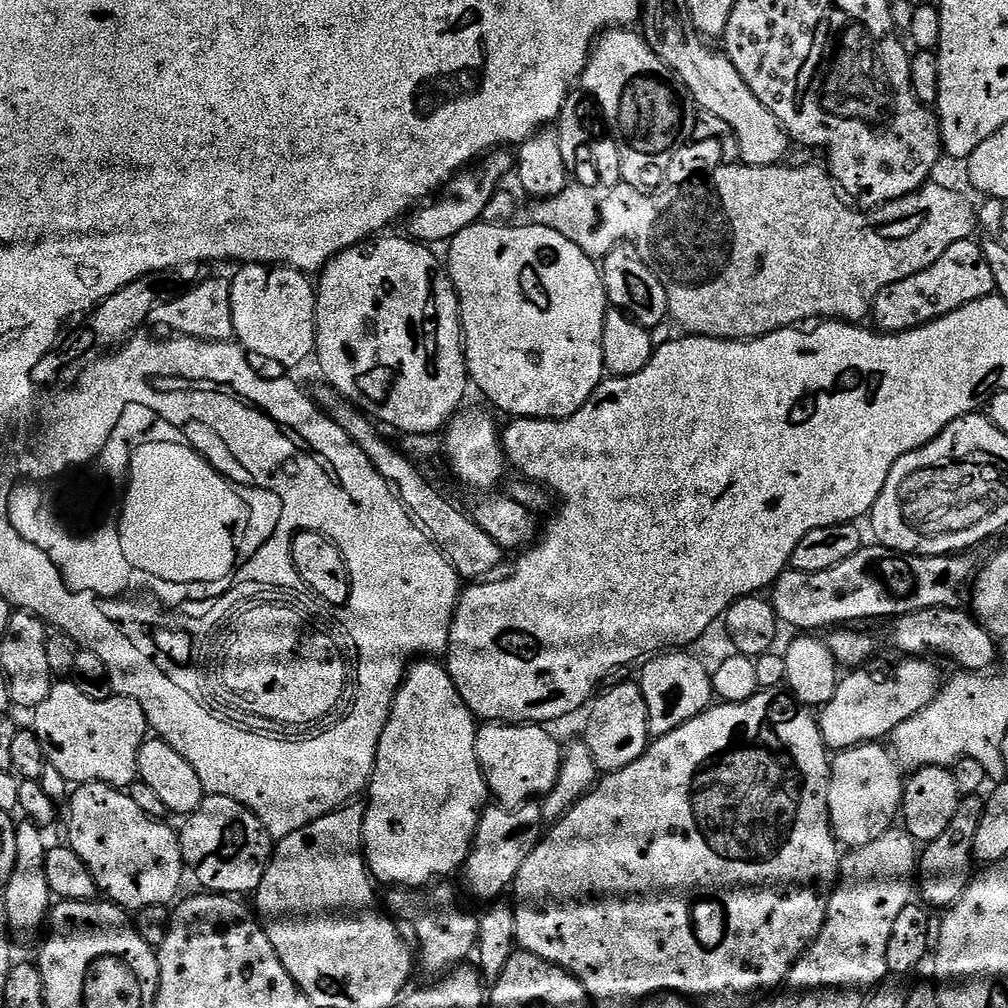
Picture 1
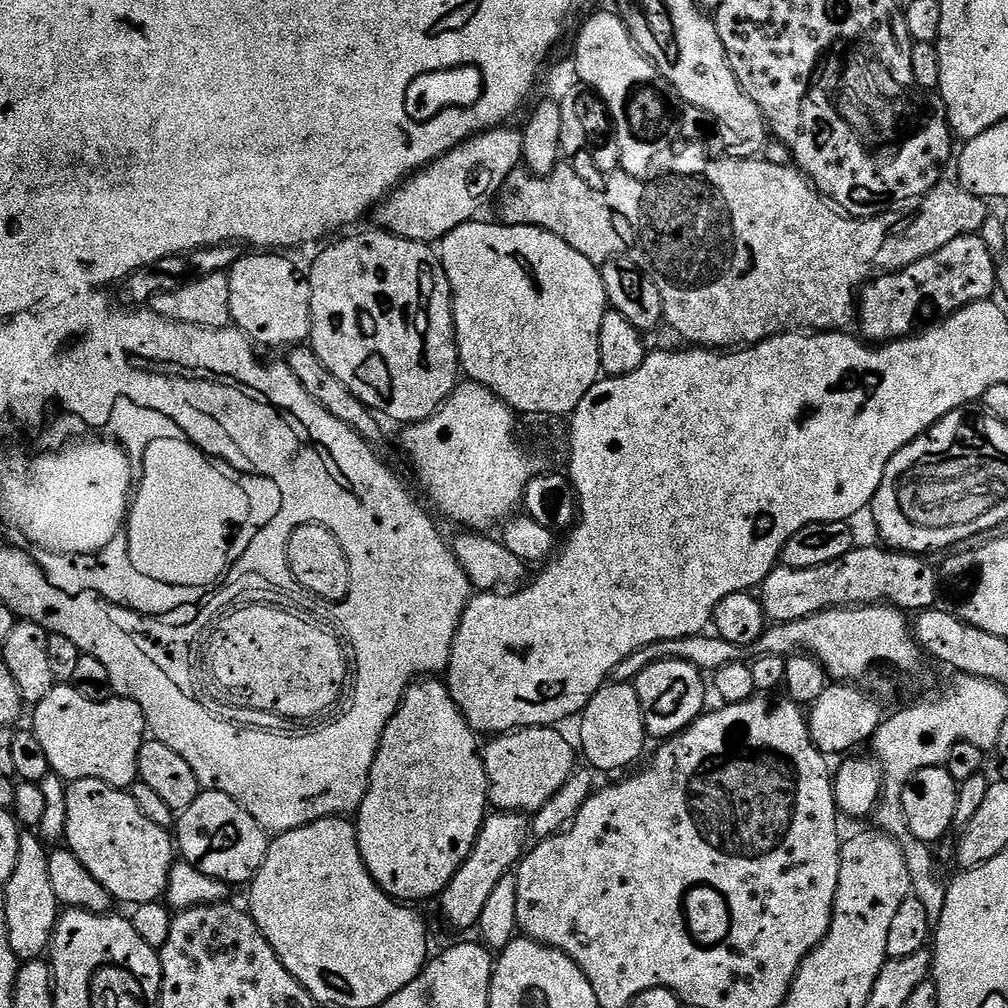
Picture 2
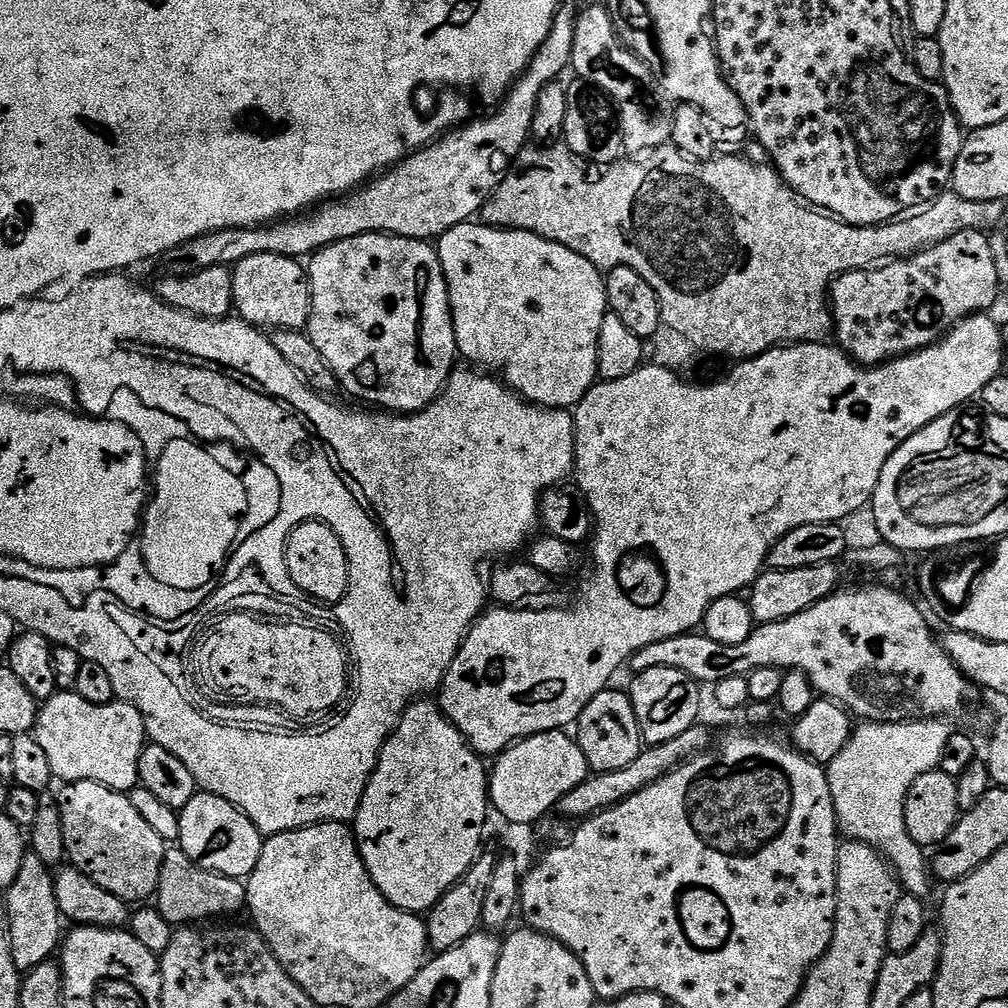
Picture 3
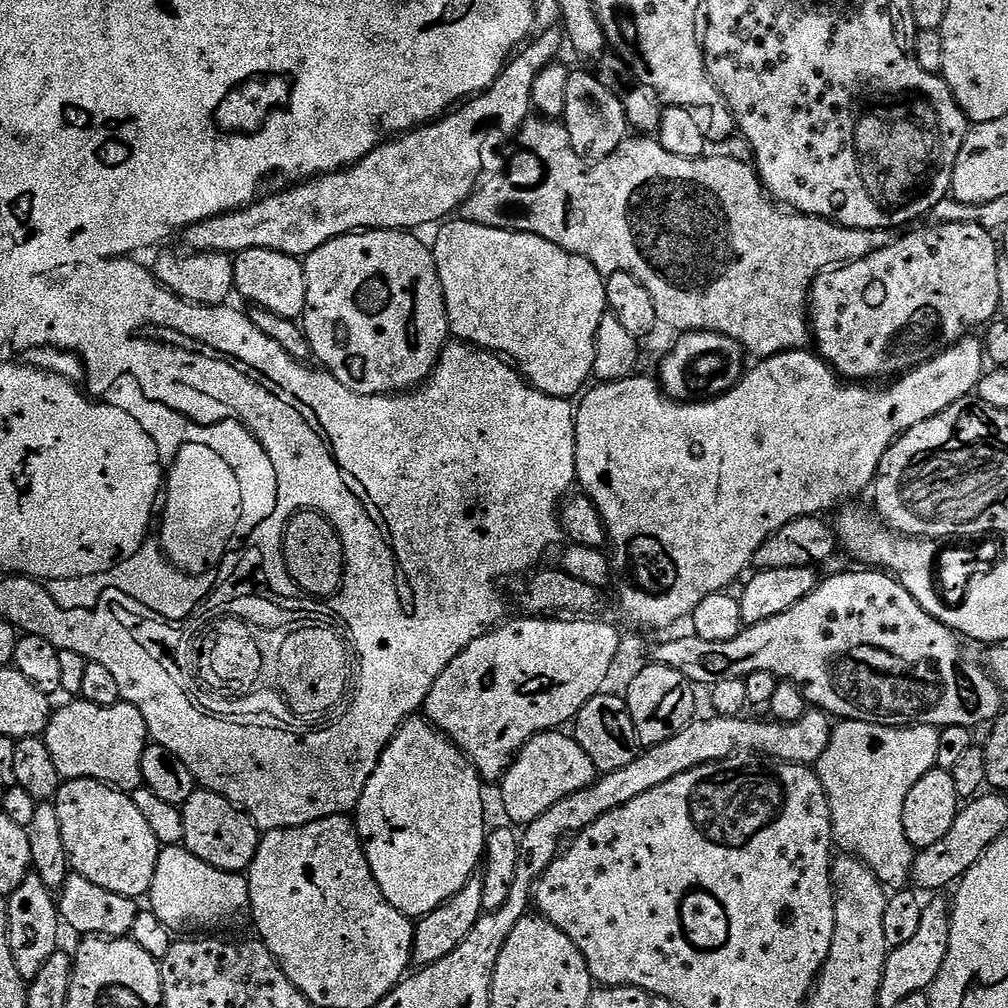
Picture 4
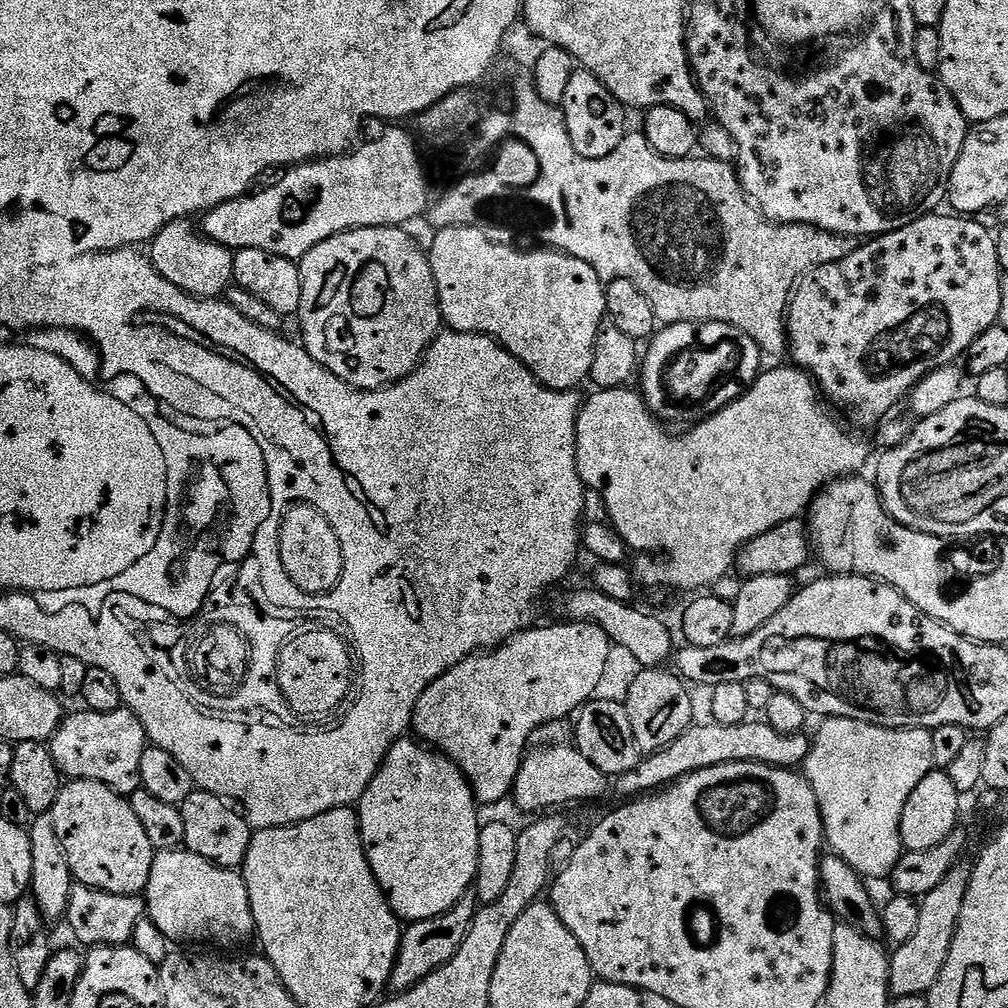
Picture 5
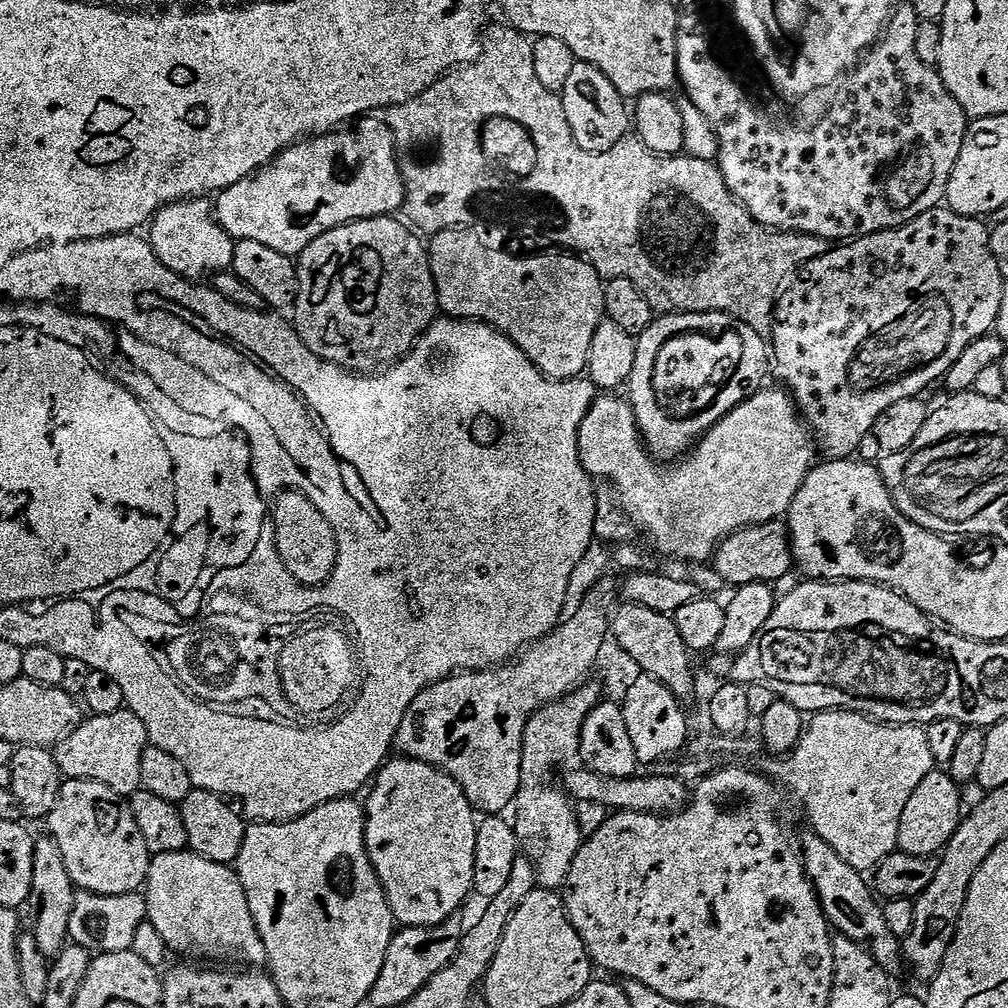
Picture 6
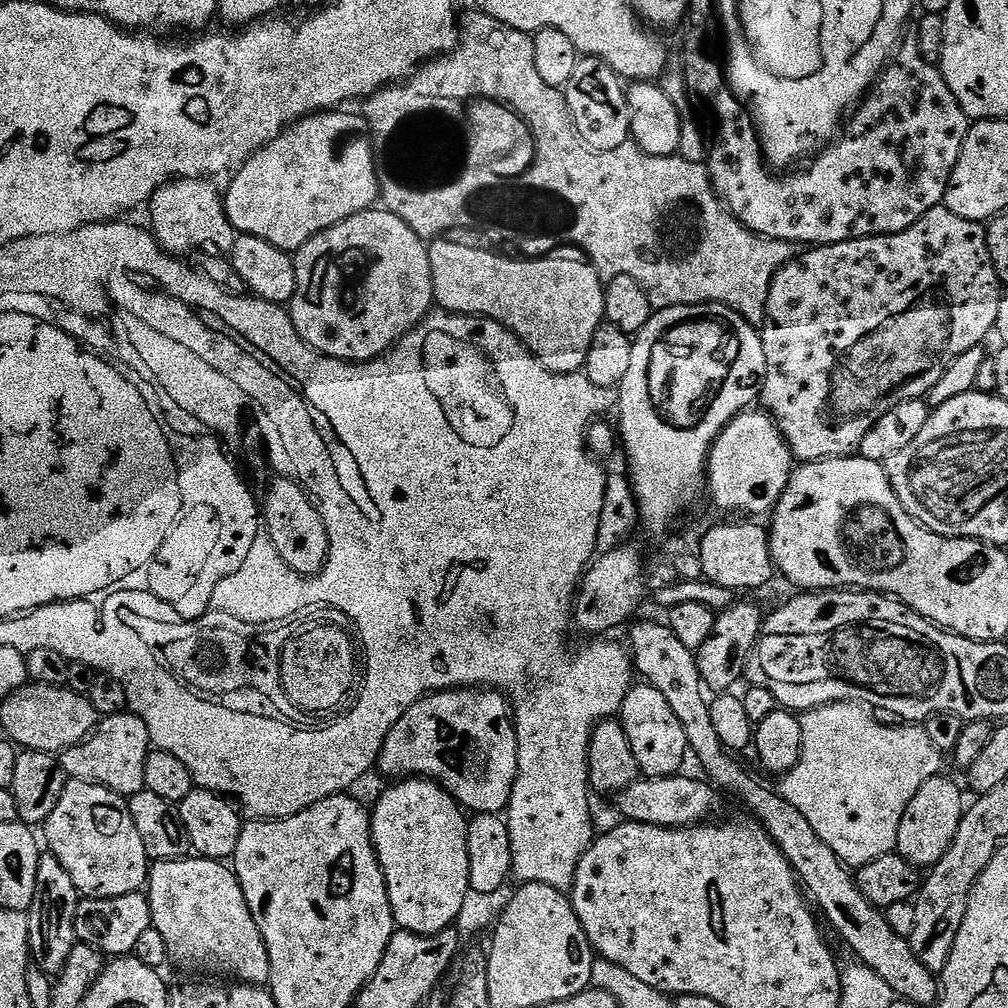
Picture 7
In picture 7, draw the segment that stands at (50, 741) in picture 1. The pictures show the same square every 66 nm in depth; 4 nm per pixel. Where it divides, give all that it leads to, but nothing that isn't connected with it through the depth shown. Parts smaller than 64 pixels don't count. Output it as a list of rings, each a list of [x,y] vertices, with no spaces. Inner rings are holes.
[[[125,710],[103,717],[88,739],[59,753],[58,759],[69,778],[101,784],[122,797],[131,798],[145,791],[146,758],[151,751],[152,739],[146,730],[146,722],[142,722],[142,718],[135,716],[132,711]]]

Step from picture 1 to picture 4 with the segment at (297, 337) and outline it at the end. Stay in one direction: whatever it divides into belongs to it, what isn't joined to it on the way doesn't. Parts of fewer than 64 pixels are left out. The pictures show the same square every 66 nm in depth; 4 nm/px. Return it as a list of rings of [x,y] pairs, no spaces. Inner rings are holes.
[[[246,250],[245,252],[235,253],[234,256],[234,282],[235,291],[240,292],[249,301],[249,305],[265,308],[274,314],[282,314],[282,318],[287,320],[299,321],[304,315],[306,306],[306,274],[304,273],[303,263],[295,256],[287,256],[278,250]]]

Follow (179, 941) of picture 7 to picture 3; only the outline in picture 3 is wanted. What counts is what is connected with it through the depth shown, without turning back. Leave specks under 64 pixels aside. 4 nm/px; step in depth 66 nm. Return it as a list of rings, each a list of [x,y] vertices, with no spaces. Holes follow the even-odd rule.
[[[172,846],[164,853],[162,862],[162,874],[160,875],[160,887],[156,889],[154,897],[155,907],[159,908],[162,918],[166,918],[173,926],[188,926],[193,922],[208,922],[211,916],[228,916],[245,907],[248,899],[248,889],[244,880],[235,880],[222,874],[208,872],[205,868],[199,868],[192,863],[179,846]]]

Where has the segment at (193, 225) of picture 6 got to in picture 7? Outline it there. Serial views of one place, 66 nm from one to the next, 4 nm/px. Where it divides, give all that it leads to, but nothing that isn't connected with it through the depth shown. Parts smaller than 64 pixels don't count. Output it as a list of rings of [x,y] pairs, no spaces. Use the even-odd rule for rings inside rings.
[[[169,179],[146,205],[152,219],[150,231],[170,256],[188,258],[193,254],[231,253],[238,235],[236,227],[224,212],[224,198],[221,189],[216,189],[211,179],[198,180]]]

